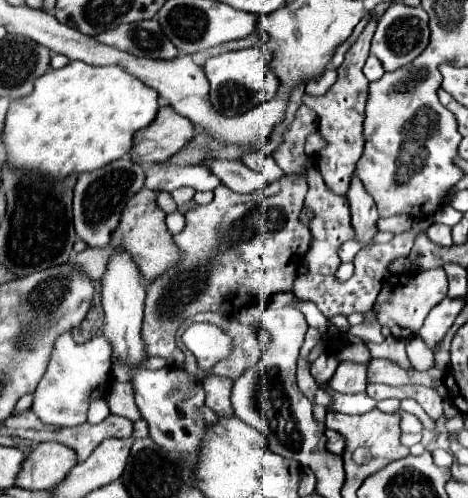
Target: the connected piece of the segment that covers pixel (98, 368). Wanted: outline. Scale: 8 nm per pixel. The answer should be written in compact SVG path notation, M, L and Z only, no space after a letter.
M69 331L59 335L55 339L47 373L43 375L37 391L33 393L33 413L43 423L57 427L75 427L85 423L89 403L107 395L105 389L111 383L111 351L113 347L109 347L107 339L103 339L103 347L99 347L97 351L97 347L89 343L77 345Z

